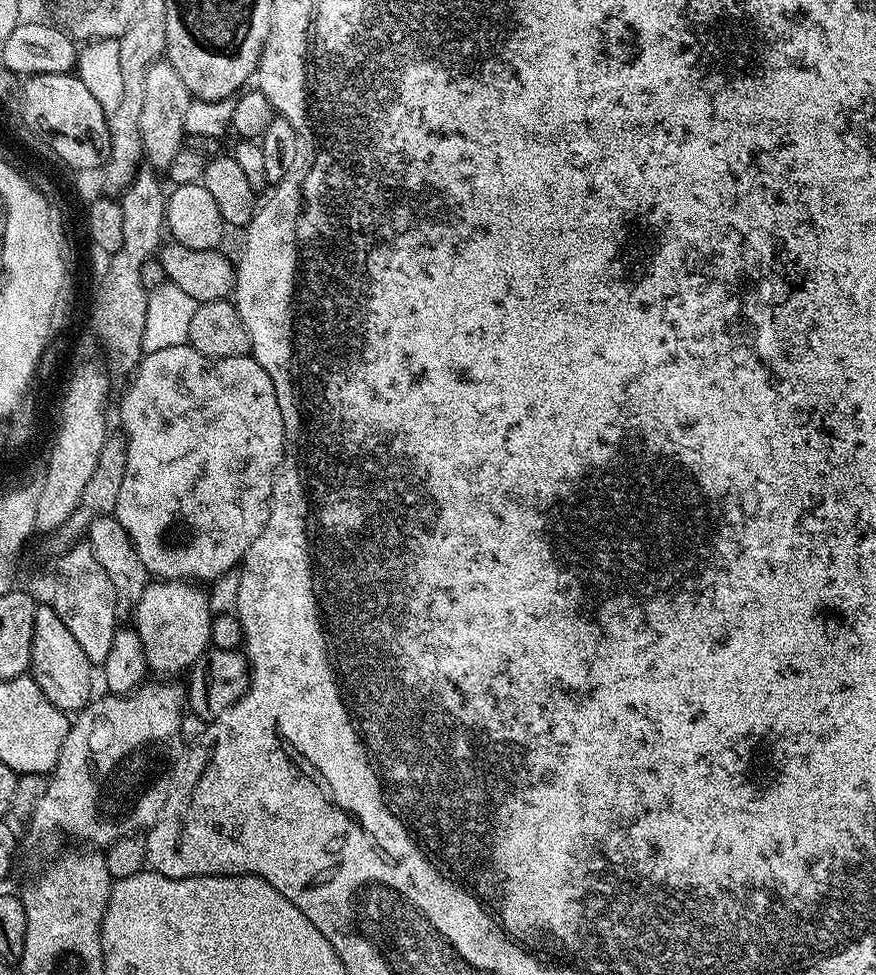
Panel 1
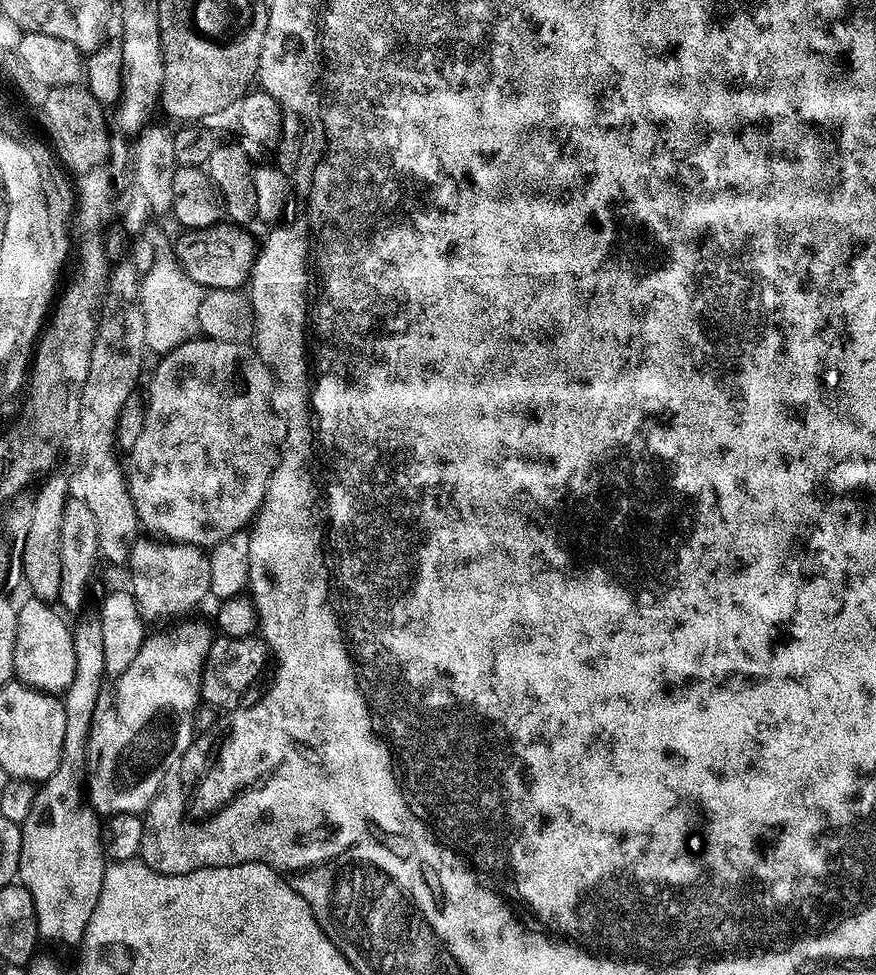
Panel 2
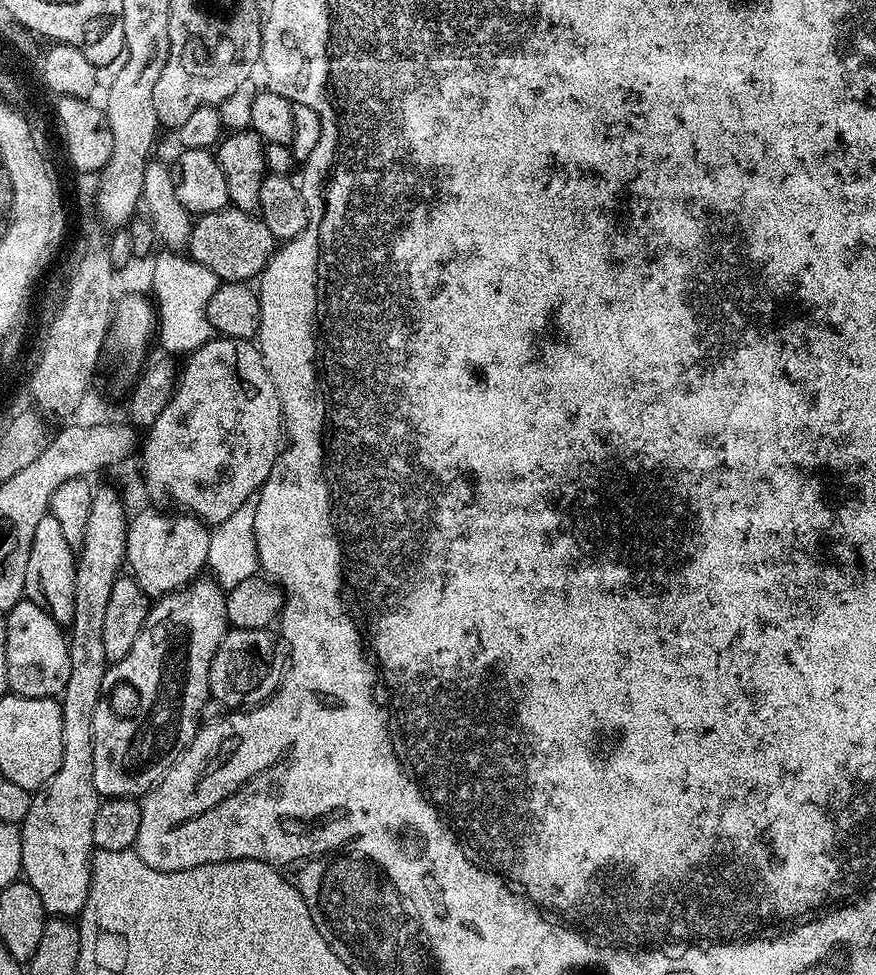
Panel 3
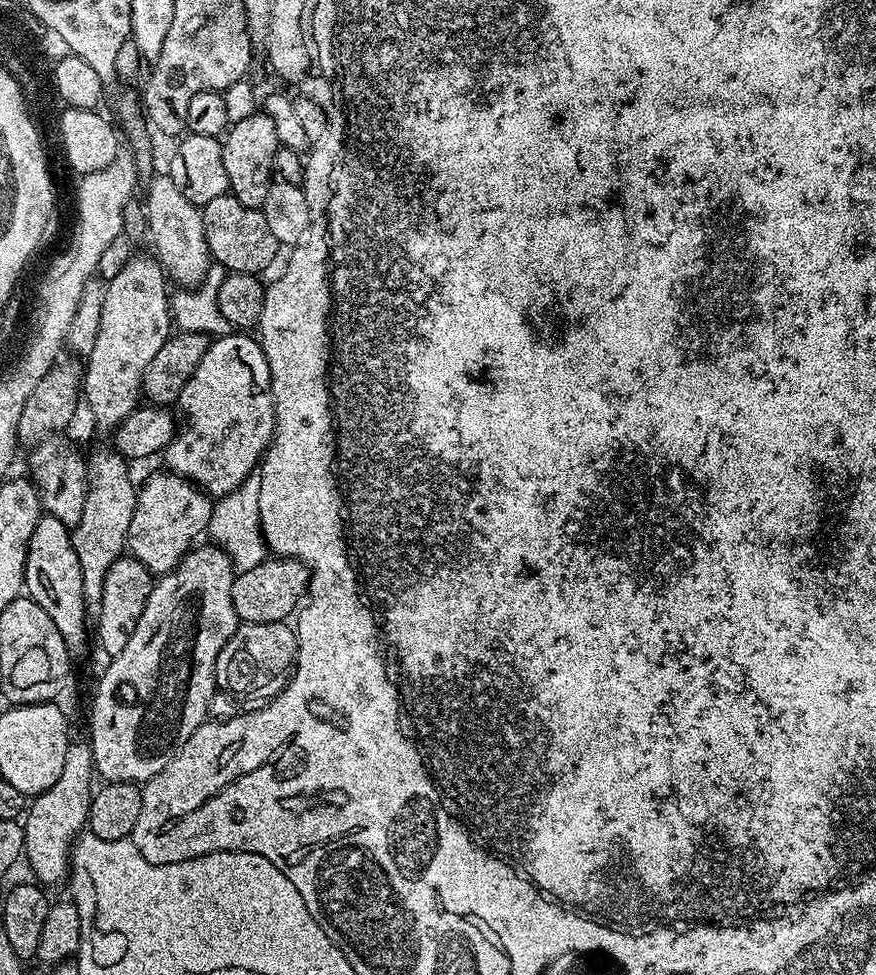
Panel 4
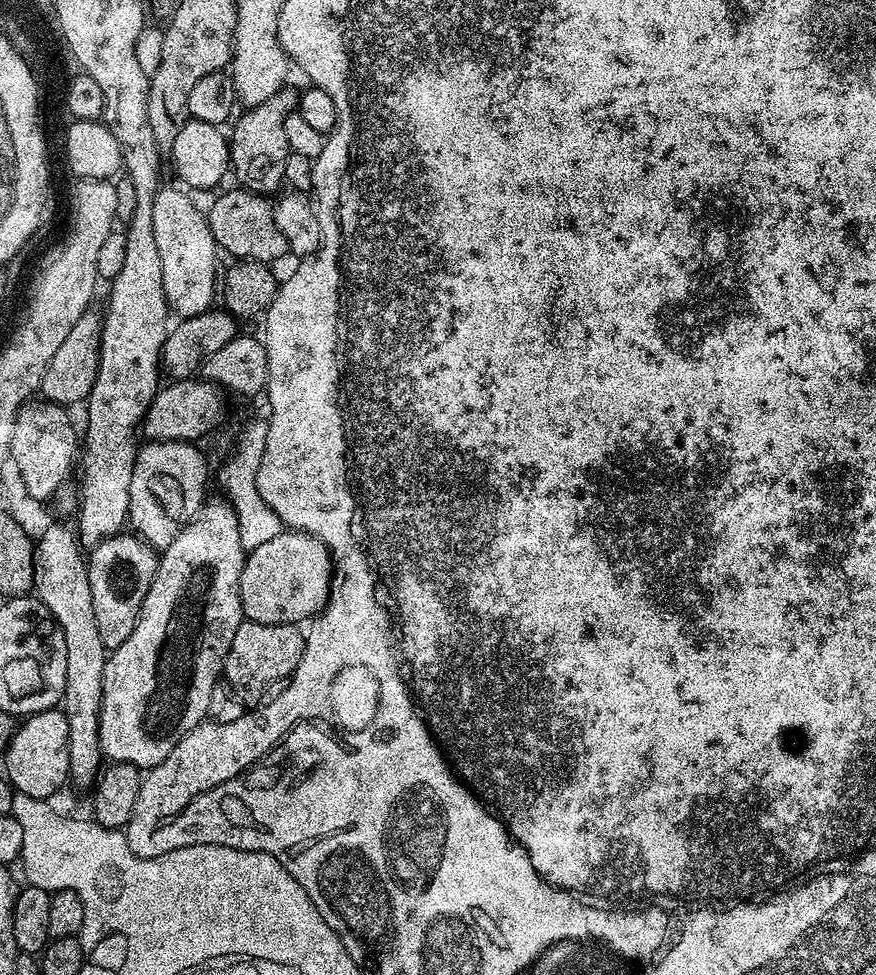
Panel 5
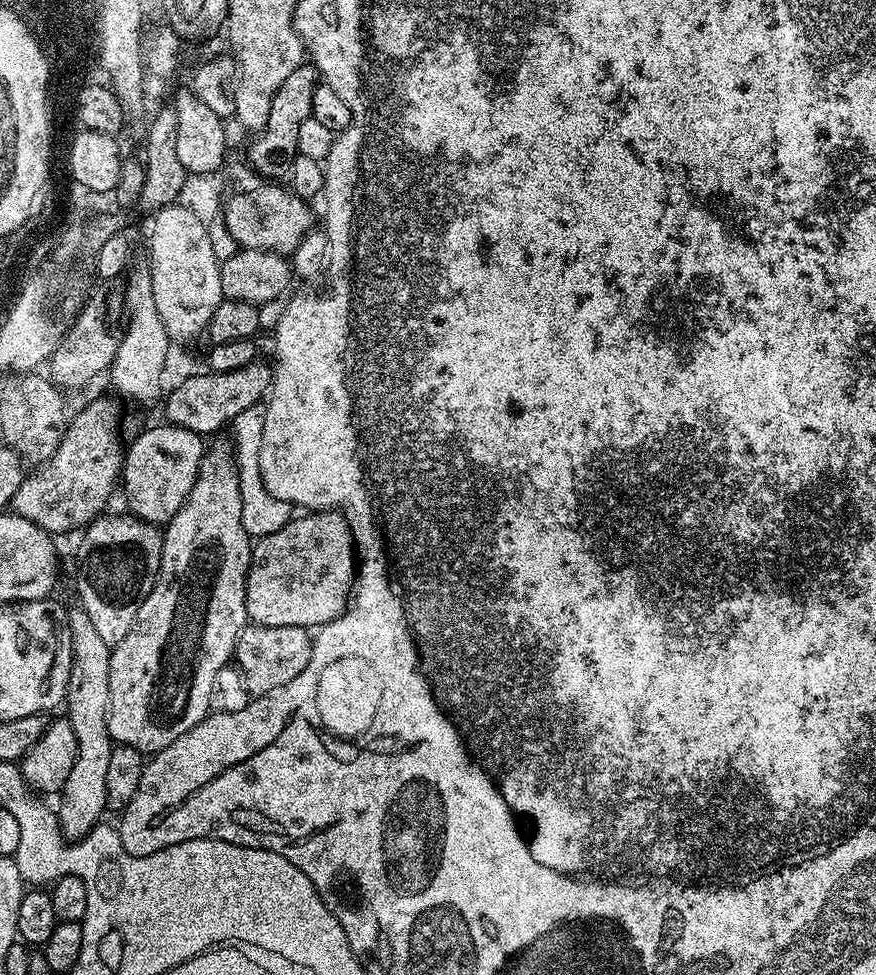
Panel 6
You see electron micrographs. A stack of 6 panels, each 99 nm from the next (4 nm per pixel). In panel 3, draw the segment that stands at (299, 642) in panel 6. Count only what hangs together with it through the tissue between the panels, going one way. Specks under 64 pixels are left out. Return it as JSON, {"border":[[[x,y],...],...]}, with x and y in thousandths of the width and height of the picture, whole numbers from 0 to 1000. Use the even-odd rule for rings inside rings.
{"border":[[[309,643],[265,644],[257,650],[240,679],[239,715],[248,717],[257,727],[274,728],[280,724],[301,721],[320,705],[322,665],[317,659],[316,649],[314,647],[311,649],[311,647]]]}

